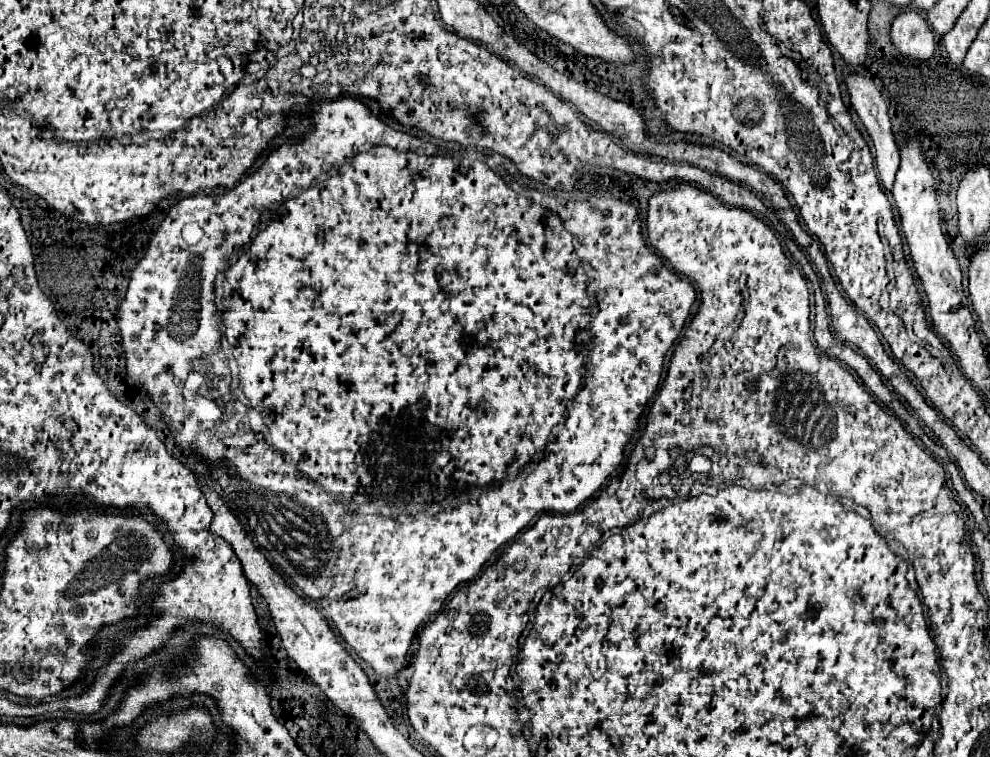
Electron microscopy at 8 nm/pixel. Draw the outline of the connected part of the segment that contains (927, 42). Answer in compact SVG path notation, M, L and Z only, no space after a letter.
M913 9L895 17L891 27L891 43L911 61L929 61L935 53L933 31L925 17Z

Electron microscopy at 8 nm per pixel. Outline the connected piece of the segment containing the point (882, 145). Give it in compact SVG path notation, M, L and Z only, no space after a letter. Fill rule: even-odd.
M849 75L847 77L847 89L849 89L849 95L851 95L851 103L857 111L857 115L861 117L861 121L865 123L871 139L873 139L873 145L875 145L875 161L877 161L877 171L881 175L881 181L885 185L887 191L893 189L893 181L895 181L895 173L899 169L899 163L901 163L901 157L899 157L899 147L893 139L893 133L891 133L891 121L889 121L889 115L887 115L887 105L881 97L881 93L877 91L877 87L873 85L873 81L869 77L863 77L863 75Z

